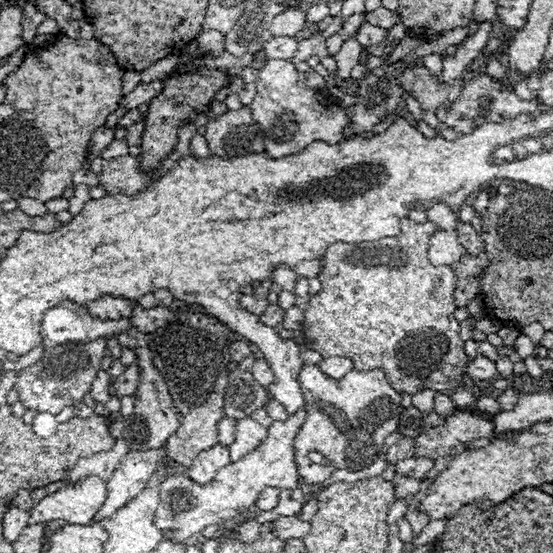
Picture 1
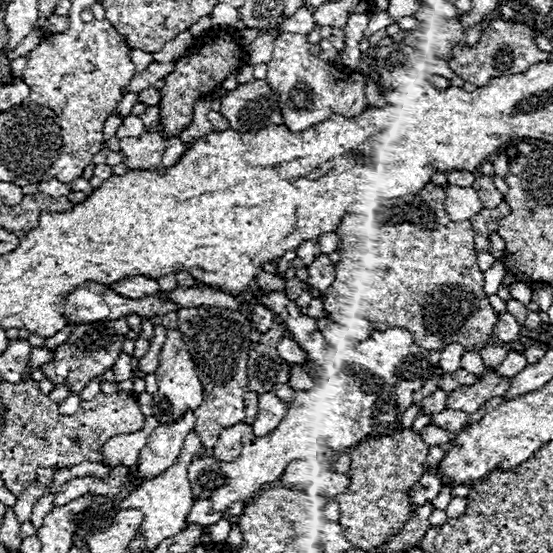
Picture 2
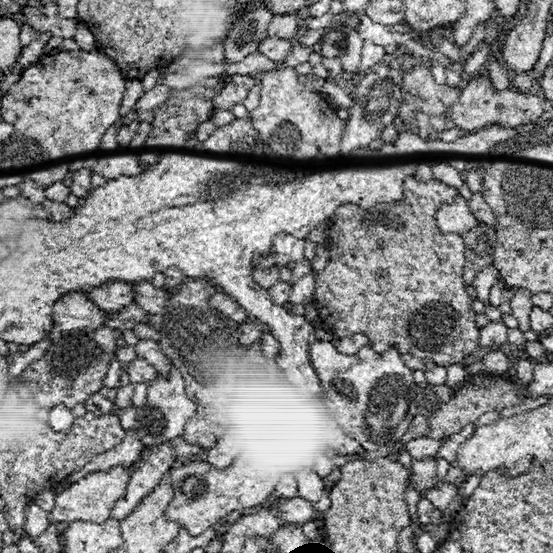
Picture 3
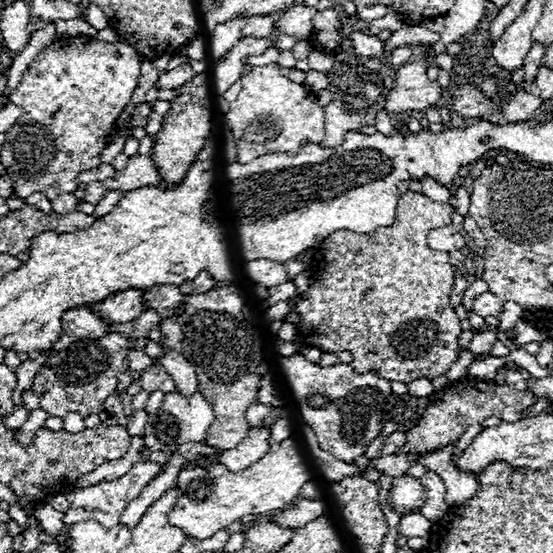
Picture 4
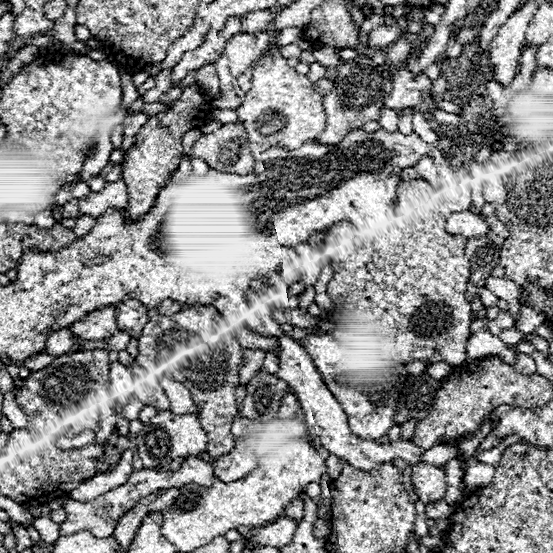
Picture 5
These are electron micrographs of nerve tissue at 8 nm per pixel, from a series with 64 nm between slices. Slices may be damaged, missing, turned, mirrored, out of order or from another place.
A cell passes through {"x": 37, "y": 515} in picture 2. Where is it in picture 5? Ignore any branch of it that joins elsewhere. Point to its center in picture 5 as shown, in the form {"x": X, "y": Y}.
{"x": 49, "y": 531}

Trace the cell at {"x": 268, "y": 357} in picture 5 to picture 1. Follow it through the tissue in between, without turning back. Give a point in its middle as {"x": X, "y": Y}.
{"x": 261, "y": 371}

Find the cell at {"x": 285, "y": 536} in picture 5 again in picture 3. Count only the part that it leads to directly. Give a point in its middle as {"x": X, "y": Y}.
{"x": 298, "y": 510}

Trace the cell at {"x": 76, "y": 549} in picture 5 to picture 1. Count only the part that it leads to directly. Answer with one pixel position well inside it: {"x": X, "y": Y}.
{"x": 71, "y": 549}

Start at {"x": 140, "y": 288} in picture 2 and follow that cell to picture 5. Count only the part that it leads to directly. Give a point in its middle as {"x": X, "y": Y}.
{"x": 103, "y": 324}

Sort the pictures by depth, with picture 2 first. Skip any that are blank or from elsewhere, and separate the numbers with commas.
2, 1, 3, 4, 5

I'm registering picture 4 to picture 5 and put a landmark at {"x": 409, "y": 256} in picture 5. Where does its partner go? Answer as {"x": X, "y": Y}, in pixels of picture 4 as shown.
{"x": 394, "y": 271}

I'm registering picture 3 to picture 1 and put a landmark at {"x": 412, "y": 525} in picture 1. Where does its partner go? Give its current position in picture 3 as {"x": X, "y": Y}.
{"x": 433, "y": 503}

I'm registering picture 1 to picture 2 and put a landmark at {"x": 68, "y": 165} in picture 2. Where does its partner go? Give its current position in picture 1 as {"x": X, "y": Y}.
{"x": 51, "y": 183}

